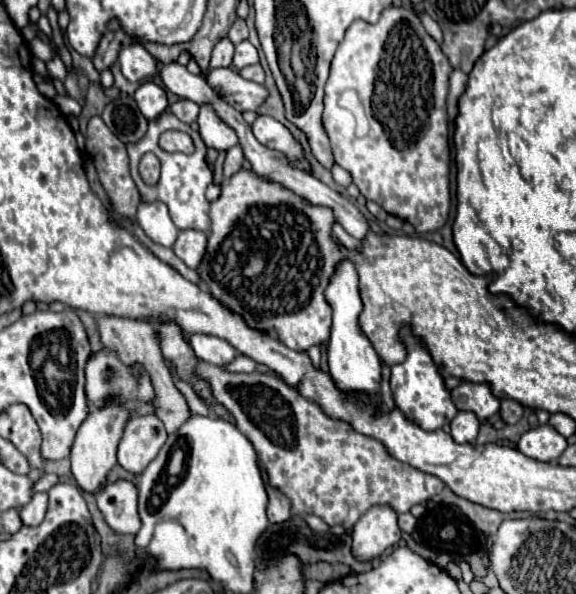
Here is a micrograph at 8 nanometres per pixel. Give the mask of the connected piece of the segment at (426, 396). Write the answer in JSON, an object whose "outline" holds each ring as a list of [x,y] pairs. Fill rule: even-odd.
{"outline":[[[402,329],[402,339],[408,345],[406,361],[400,363],[400,365],[394,365],[392,373],[390,373],[390,389],[394,393],[396,407],[409,420],[415,422],[426,431],[442,428],[452,421],[456,413],[458,413],[458,409],[454,407],[454,403],[450,399],[450,393],[444,389],[444,379],[438,373],[436,365],[432,363],[428,351],[414,337],[408,335],[408,329]]]}

